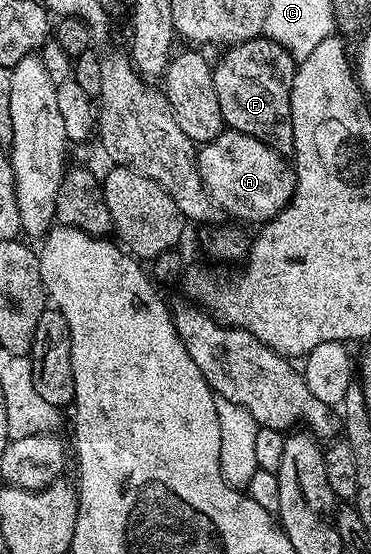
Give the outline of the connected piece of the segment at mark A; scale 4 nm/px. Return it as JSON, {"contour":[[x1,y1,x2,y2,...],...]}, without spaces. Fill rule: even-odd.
{"contour":[[224,130,216,140,202,145,197,152,197,163,199,173,203,176,203,185,207,187,207,193,220,209,223,208,231,216,236,216,239,220,248,220,254,226,262,226,268,220,275,219,275,216,293,198,295,193,295,169,289,163,288,157,282,156,279,152,257,138,249,134]]}

